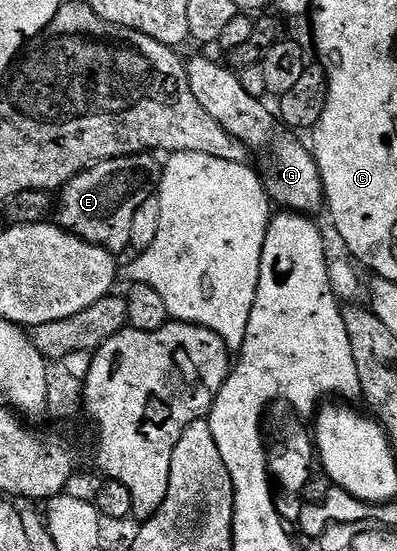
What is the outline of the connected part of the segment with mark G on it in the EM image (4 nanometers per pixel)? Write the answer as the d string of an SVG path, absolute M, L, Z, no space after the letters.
M203 55L196 59L188 58L186 65L189 89L193 89L193 97L197 97L205 113L220 123L225 133L241 141L241 145L245 145L252 156L259 155L257 170L272 204L283 211L294 211L308 217L318 216L318 211L324 210L325 200L321 173L314 154L304 144L303 148L294 139L294 134L280 126L272 108L270 111L263 99L249 97L249 93L245 93L234 70L225 65L222 67Z

